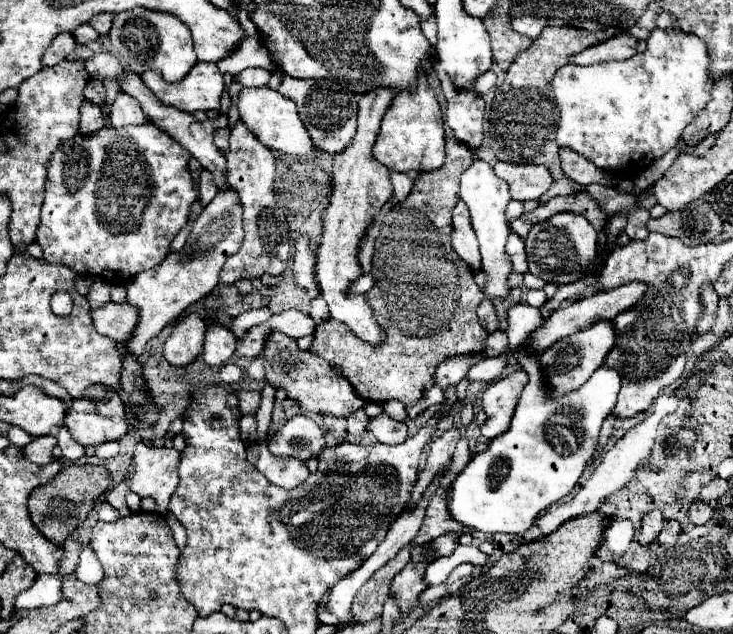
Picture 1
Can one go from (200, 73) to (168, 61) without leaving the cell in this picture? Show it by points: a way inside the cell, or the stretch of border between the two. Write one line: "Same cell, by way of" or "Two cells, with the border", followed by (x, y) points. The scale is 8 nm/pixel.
Two cells, with the border (140, 74), (149, 70), (159, 71), (167, 82), (178, 82), (184, 79), (197, 61)

